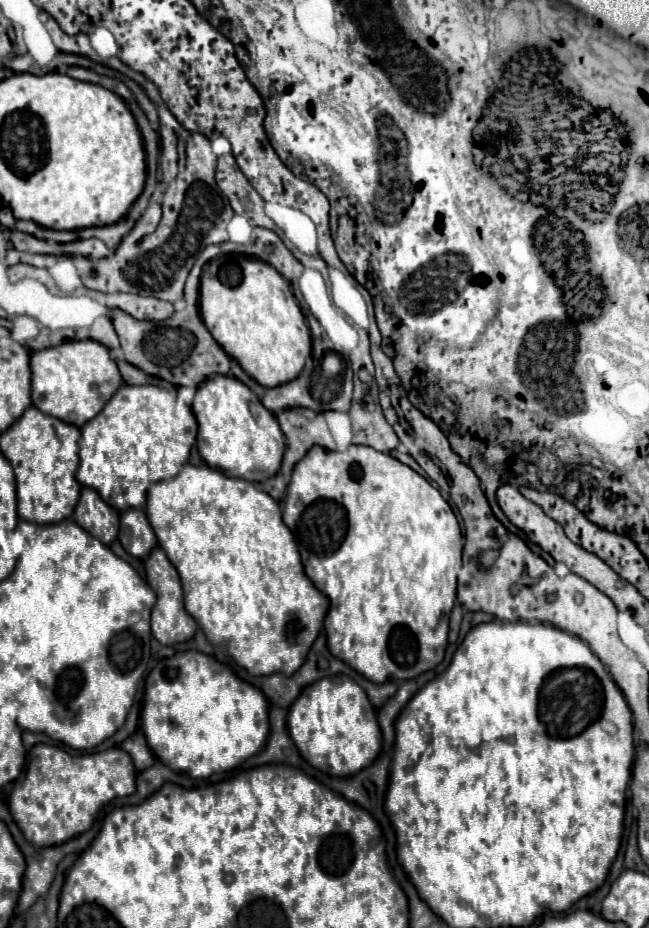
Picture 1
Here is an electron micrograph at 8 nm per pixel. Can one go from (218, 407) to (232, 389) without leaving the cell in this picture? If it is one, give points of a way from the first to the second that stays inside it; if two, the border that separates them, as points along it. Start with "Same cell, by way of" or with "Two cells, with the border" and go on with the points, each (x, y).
Same cell, by way of (231, 409)

